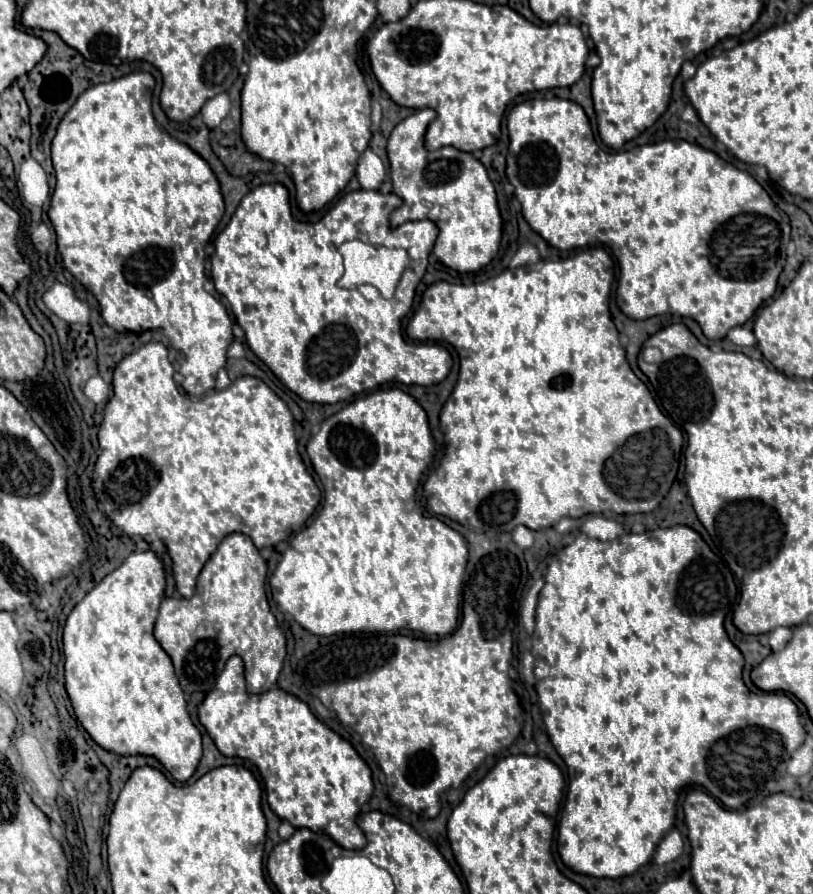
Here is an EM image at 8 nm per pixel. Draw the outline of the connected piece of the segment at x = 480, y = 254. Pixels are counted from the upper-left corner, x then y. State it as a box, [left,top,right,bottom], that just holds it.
[388,109,502,273]

